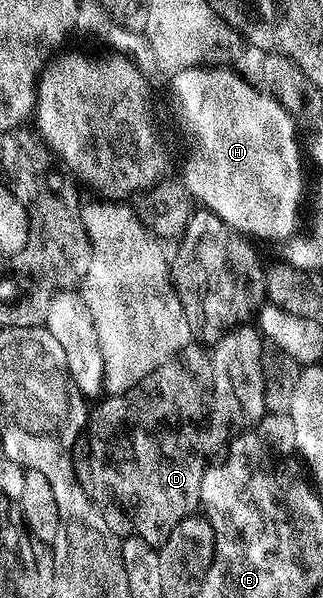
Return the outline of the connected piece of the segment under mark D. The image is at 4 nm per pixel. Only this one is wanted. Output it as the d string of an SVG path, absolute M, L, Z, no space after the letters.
M196 343L187 344L185 349L178 350L178 356L173 357L168 363L161 365L156 371L152 371L140 383L136 383L128 391L106 395L97 402L98 406L90 413L90 422L86 425L86 438L78 449L78 454L73 454L74 473L78 478L79 485L90 498L93 508L102 512L102 521L114 533L119 533L119 538L139 537L144 539L151 547L157 547L172 535L172 527L180 523L184 518L191 516L199 508L198 495L200 493L200 479L204 475L208 461L198 454L203 448L203 443L198 438L203 426L208 420L208 394L211 392L210 383L210 359L207 350L201 349Z

